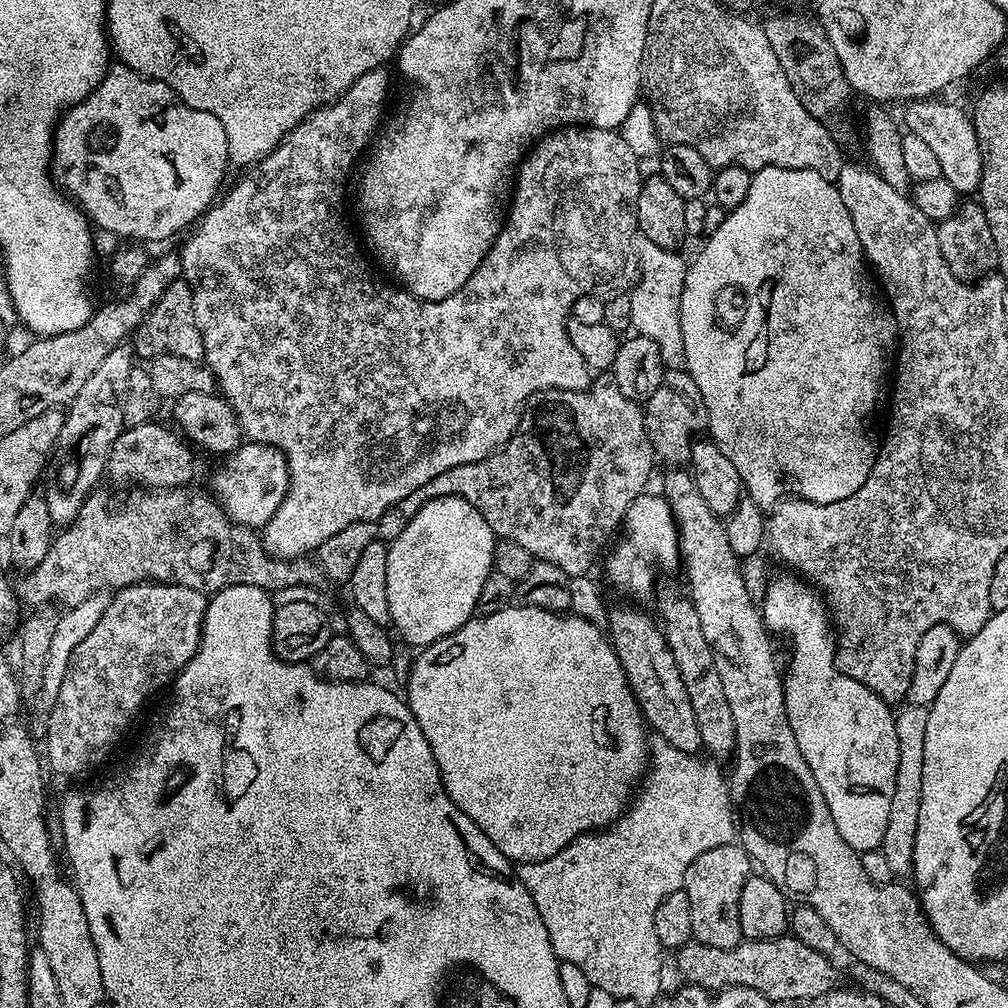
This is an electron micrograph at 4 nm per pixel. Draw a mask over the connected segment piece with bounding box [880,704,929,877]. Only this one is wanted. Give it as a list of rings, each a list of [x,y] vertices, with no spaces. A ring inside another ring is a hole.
[[[925,704],[907,705],[906,710],[898,712],[895,729],[898,730],[899,762],[898,773],[895,775],[895,792],[890,804],[890,819],[886,824],[886,833],[880,851],[886,855],[893,875],[900,877],[909,875],[912,868],[914,838],[917,834],[918,812],[921,809],[922,768],[925,760],[926,721],[929,718],[929,707]]]

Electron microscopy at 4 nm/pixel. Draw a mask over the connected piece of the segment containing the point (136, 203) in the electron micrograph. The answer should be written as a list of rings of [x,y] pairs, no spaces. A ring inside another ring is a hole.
[[[119,62],[113,63],[105,71],[98,87],[81,104],[75,104],[71,110],[65,111],[61,115],[54,133],[54,156],[55,159],[60,159],[61,170],[68,172],[70,179],[76,180],[80,176],[78,200],[85,213],[90,217],[91,223],[97,229],[109,232],[117,238],[129,236],[132,242],[140,242],[136,240],[168,240],[175,232],[182,231],[187,224],[190,226],[199,221],[200,217],[212,207],[217,199],[216,191],[219,190],[220,183],[224,180],[224,171],[230,168],[226,130],[214,114],[185,104],[167,81],[154,80],[151,76],[141,76],[134,69]]]

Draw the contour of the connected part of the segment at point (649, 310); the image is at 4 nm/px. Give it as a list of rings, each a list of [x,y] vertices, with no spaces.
[[[641,235],[634,244],[634,261],[640,267],[640,285],[631,293],[630,314],[635,335],[650,338],[662,354],[665,369],[680,370],[686,365],[682,342],[682,290],[686,282],[686,260],[679,251],[663,249]]]

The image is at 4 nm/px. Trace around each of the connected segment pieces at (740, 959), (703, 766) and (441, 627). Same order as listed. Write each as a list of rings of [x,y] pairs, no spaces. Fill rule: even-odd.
[[[791,934],[771,936],[765,940],[741,939],[733,948],[715,948],[689,942],[675,953],[676,968],[685,981],[701,988],[719,990],[727,986],[753,988],[768,997],[769,1001],[784,1000],[793,992],[800,996],[807,988],[816,988],[823,978],[826,956],[814,952]]]
[[[659,738],[653,740],[653,744],[652,741],[650,744],[650,750],[652,746],[652,761],[648,764],[648,777],[645,778],[644,785],[641,786],[640,793],[636,796],[636,801],[633,804],[631,801],[627,805],[626,814],[621,815],[609,827],[613,827],[609,832],[600,832],[601,830],[585,832],[577,840],[570,842],[562,850],[558,850],[558,854],[545,860],[535,860],[532,864],[519,865],[518,868],[522,886],[526,886],[526,890],[530,890],[530,898],[534,898],[534,906],[538,906],[538,914],[542,914],[542,923],[546,926],[546,934],[550,934],[550,946],[554,950],[556,959],[561,962],[574,962],[574,966],[578,966],[578,970],[582,970],[582,974],[586,974],[586,978],[590,978],[593,988],[606,990],[617,1000],[636,1000],[641,1006],[648,1006],[648,1003],[659,994],[660,971],[664,968],[665,953],[658,942],[658,934],[654,934],[654,910],[658,910],[658,906],[662,906],[662,902],[670,894],[683,889],[686,870],[690,866],[690,862],[694,862],[694,858],[698,858],[698,854],[706,854],[706,850],[714,850],[714,846],[731,844],[738,836],[738,820],[734,815],[730,780],[725,770],[723,772],[716,765],[719,763],[712,758],[699,760],[701,758],[699,755],[678,750],[667,744],[665,740]]]
[[[443,494],[444,496],[436,496],[433,500],[428,500],[408,521],[404,524],[404,529],[393,538],[392,544],[387,545],[388,557],[386,558],[386,599],[390,604],[390,618],[392,619],[391,627],[397,628],[404,635],[404,640],[408,644],[416,644],[415,646],[423,646],[432,644],[438,638],[449,636],[454,630],[458,630],[467,620],[471,620],[476,612],[476,603],[478,602],[478,594],[482,591],[482,585],[486,582],[488,575],[493,572],[492,559],[494,558],[494,550],[498,537],[490,530],[490,526],[486,522],[486,518],[482,518],[482,514],[478,514],[478,510],[474,510],[474,506],[470,506],[470,502],[466,502],[460,496],[455,494]]]

